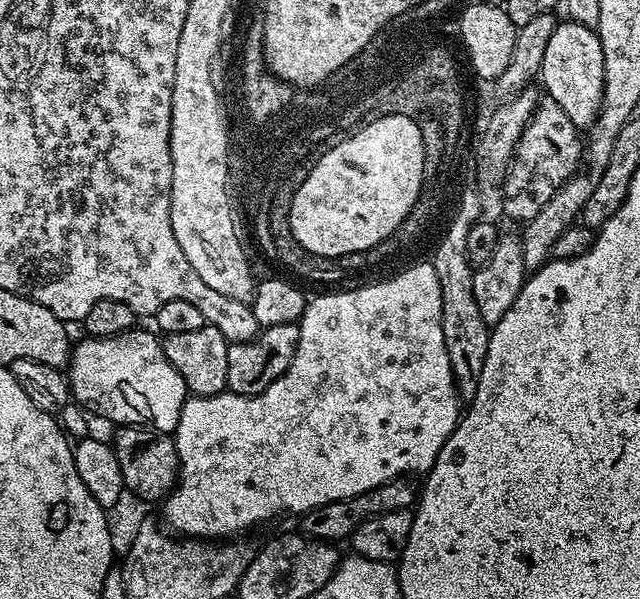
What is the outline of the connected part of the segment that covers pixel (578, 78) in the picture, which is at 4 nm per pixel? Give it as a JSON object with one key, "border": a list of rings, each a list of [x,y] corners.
{"border":[[[570,21],[556,22],[553,35],[549,38],[549,45],[545,50],[542,79],[543,87],[547,90],[544,91],[546,98],[557,101],[557,105],[561,105],[561,109],[565,109],[569,121],[573,121],[575,128],[590,128],[591,122],[595,120],[603,104],[603,90],[605,89],[605,53],[601,49],[598,30]]]}

